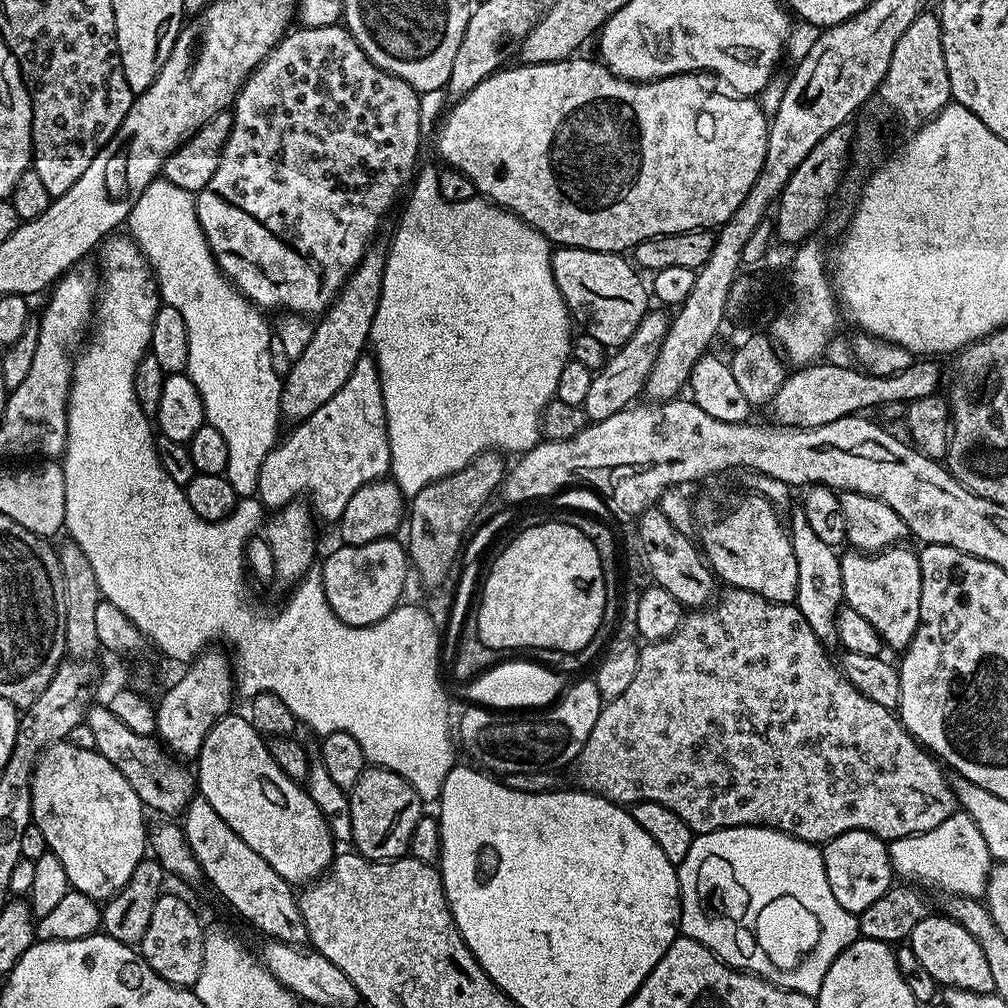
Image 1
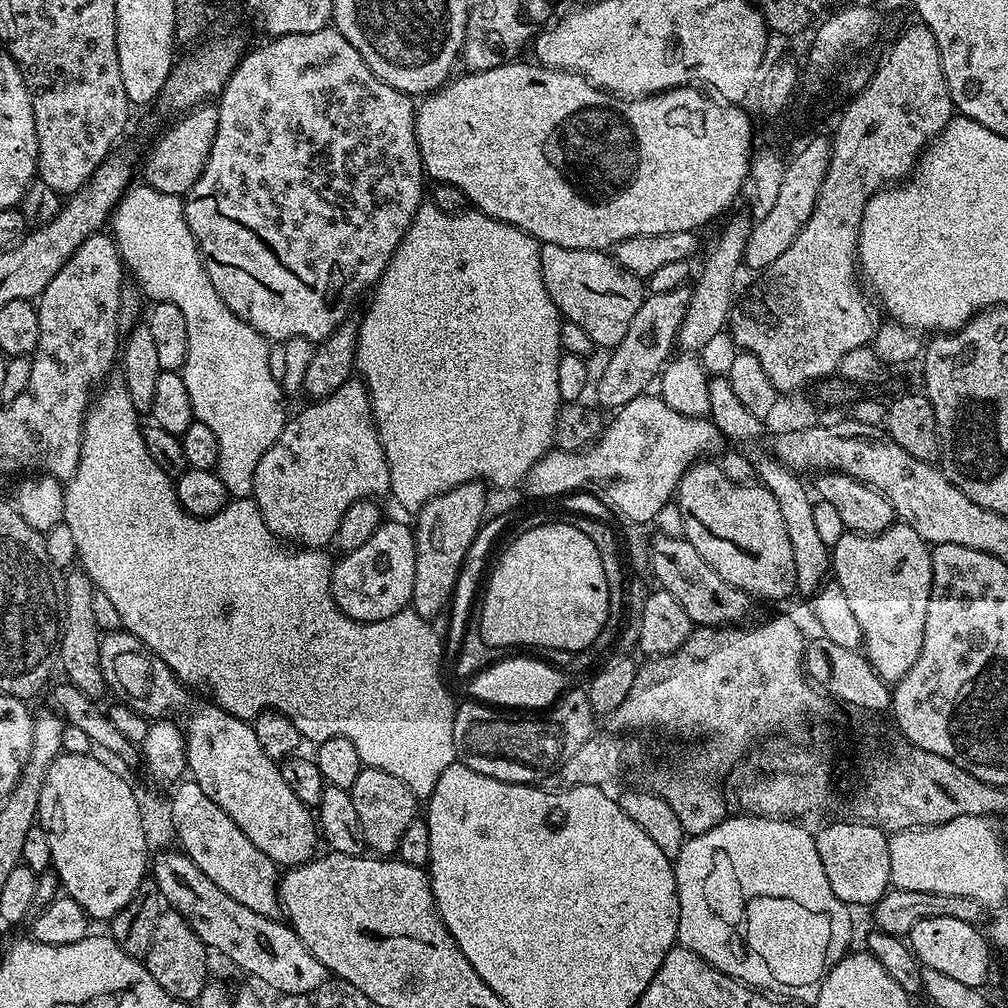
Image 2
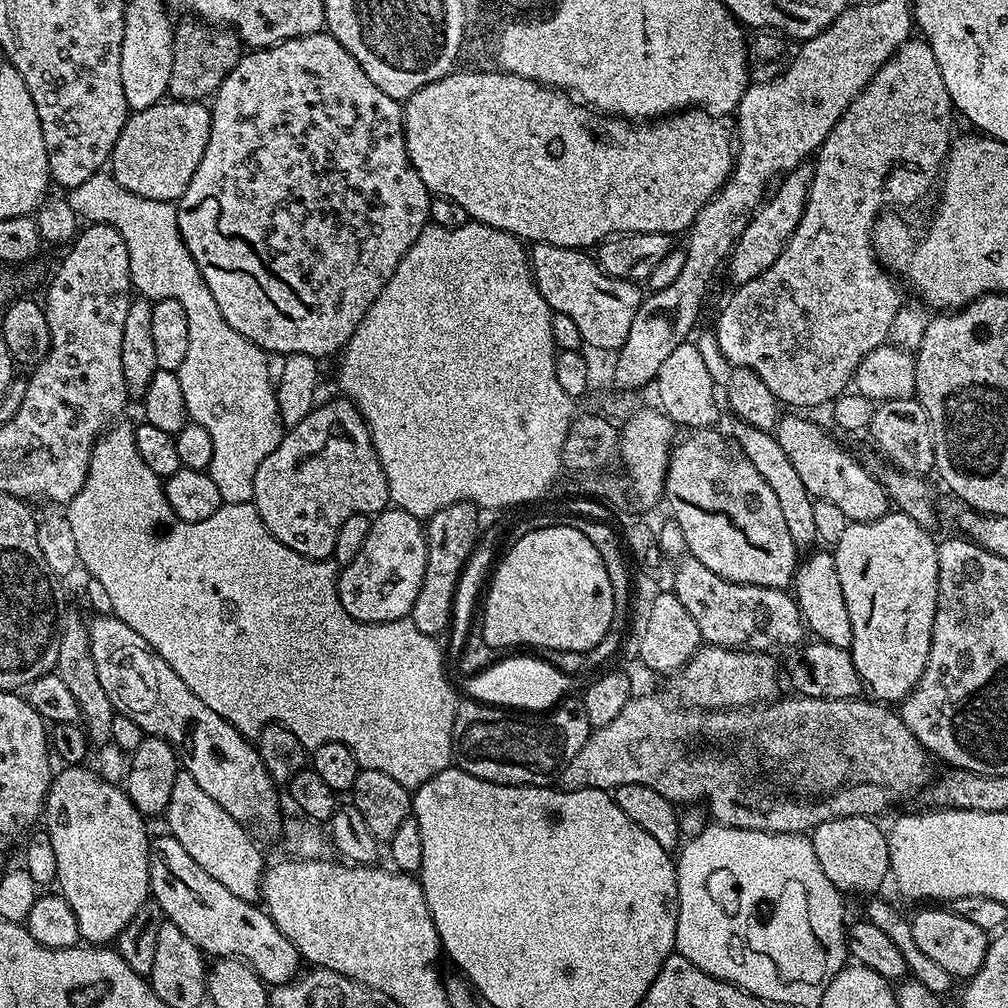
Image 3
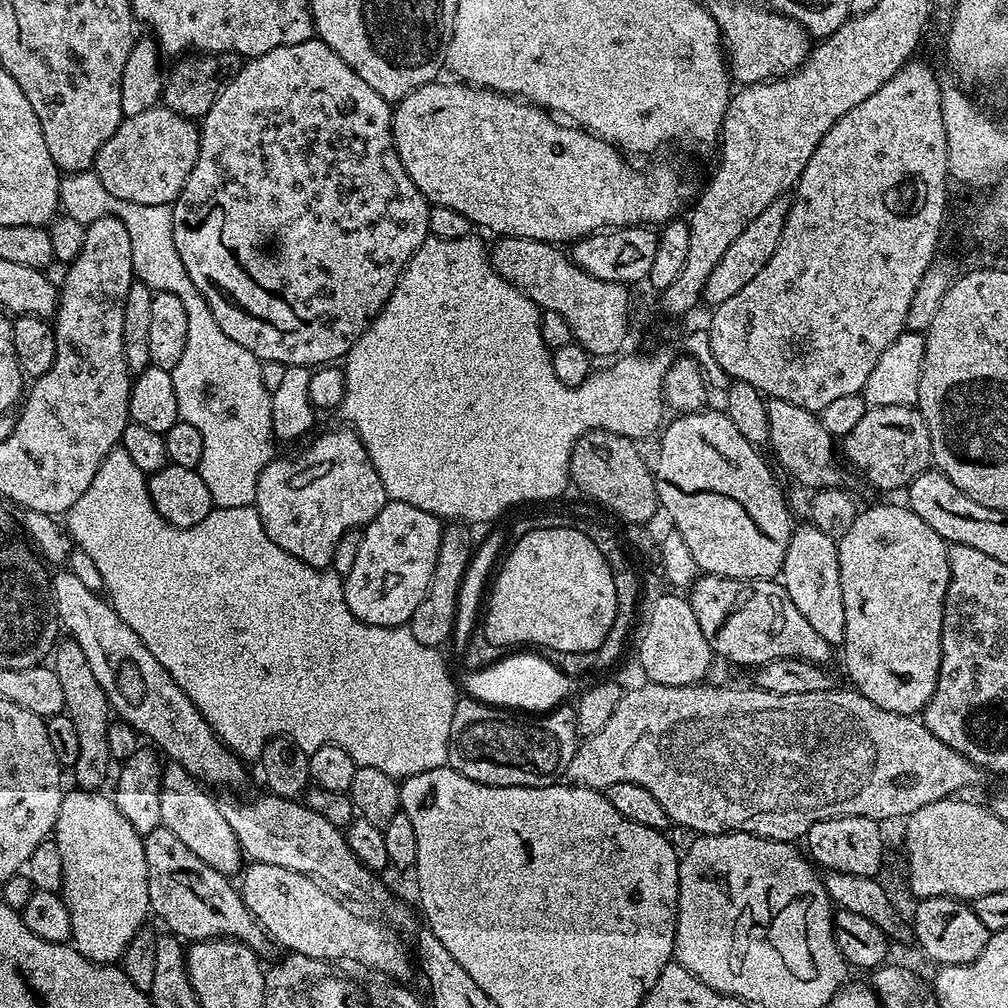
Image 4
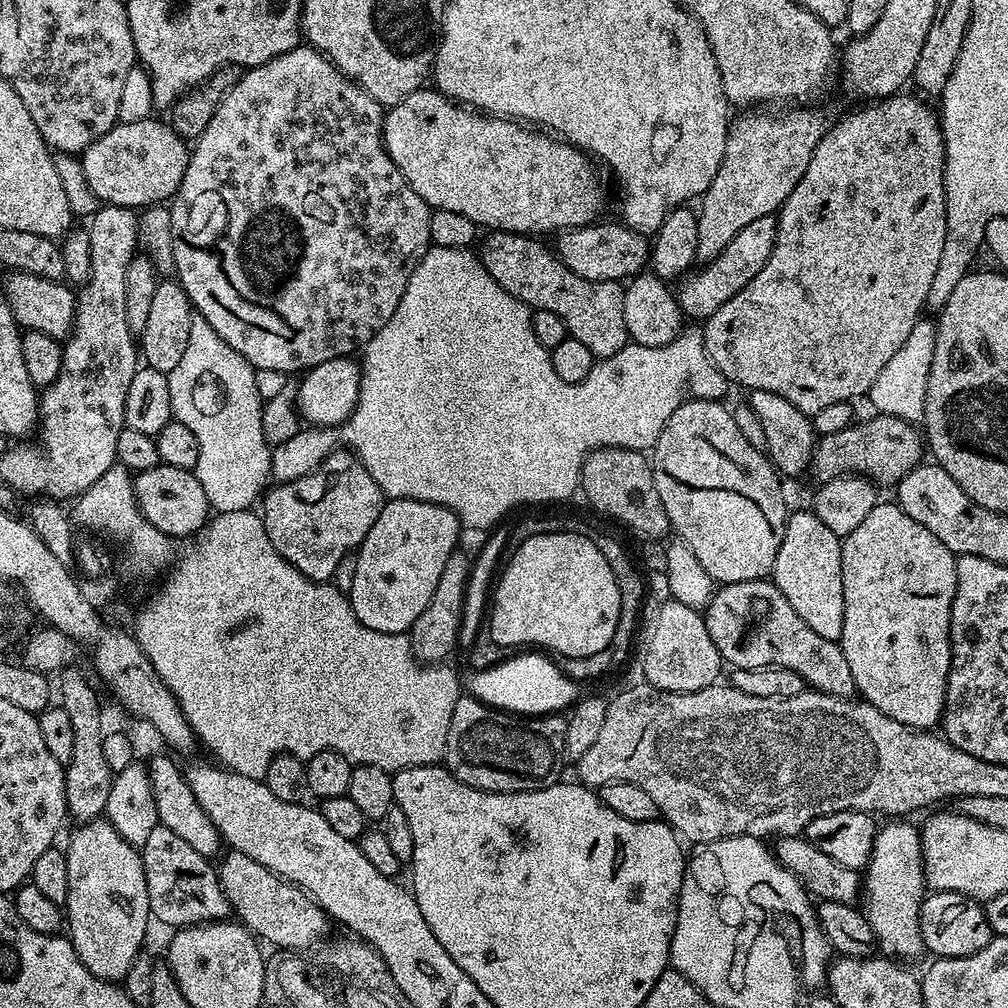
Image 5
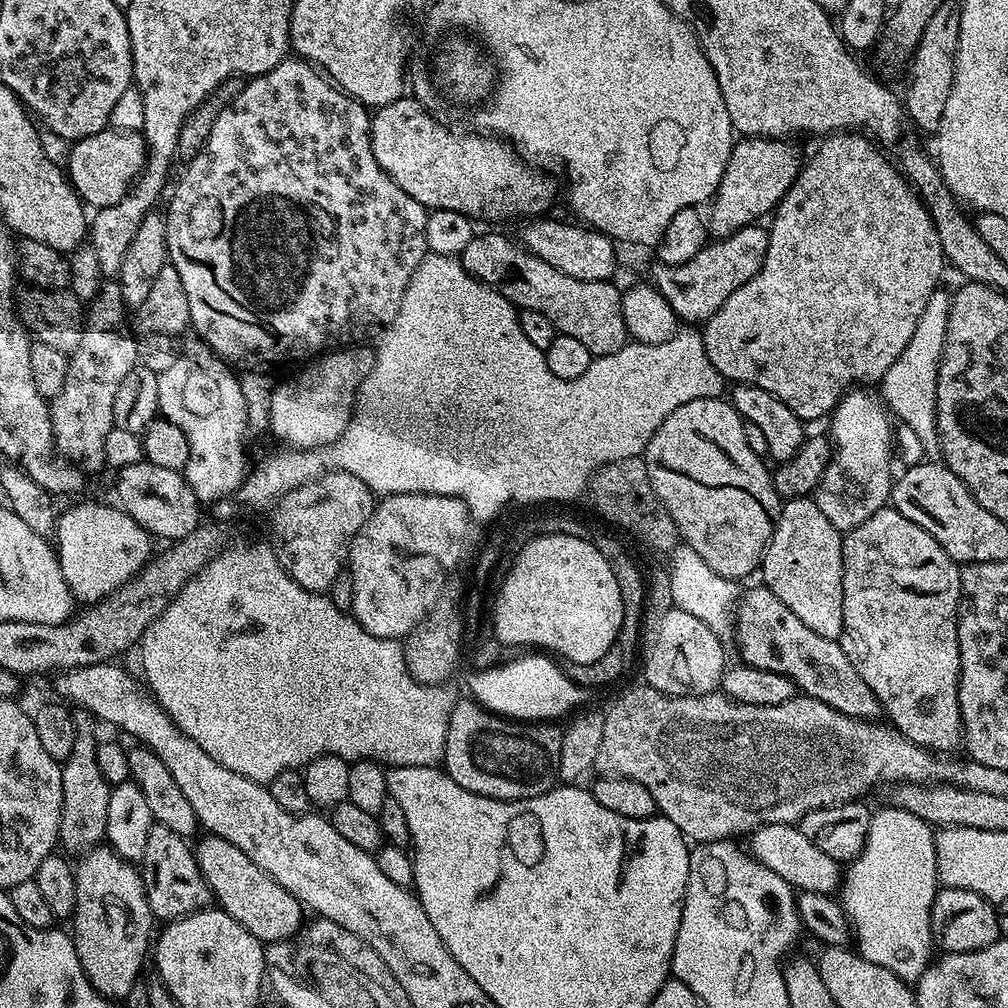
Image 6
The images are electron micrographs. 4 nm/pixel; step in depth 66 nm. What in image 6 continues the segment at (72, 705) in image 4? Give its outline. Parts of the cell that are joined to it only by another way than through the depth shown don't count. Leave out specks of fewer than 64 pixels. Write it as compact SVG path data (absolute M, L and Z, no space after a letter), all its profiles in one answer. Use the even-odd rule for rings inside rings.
M87 712L75 713L76 737L70 758L62 762L62 810L60 811L60 838L63 851L68 854L83 854L97 847L105 839L106 809L110 807L112 788L98 770L96 745L98 737L92 733L93 721ZM92 723L92 724L91 724Z

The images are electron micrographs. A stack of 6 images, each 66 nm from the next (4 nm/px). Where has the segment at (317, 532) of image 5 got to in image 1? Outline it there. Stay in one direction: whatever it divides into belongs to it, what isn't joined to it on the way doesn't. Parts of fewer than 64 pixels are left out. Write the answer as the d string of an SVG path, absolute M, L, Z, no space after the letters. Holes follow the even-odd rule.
M368 354L361 355L350 378L346 378L346 386L342 386L342 390L338 390L338 394L334 394L330 402L318 406L318 410L310 414L310 418L299 421L293 428L296 429L288 437L285 435L276 447L270 450L270 454L266 454L266 462L262 462L262 470L258 474L256 496L268 510L279 510L297 498L307 498L311 501L313 513L321 521L339 521L340 515L346 510L346 502L350 502L350 498L354 498L354 494L358 494L362 486L385 479L392 467L386 410L380 393L380 375L375 359Z

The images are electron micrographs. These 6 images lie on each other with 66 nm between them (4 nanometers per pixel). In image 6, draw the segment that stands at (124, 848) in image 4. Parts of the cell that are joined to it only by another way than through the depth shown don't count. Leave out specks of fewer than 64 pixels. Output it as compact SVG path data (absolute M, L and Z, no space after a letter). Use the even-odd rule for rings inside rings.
M107 846L91 848L89 852L83 853L79 860L75 865L78 902L76 912L70 921L70 928L73 928L71 931L76 941L76 953L82 970L94 986L94 990L101 992L109 1000L120 1002L141 979L140 967L144 964L144 956L146 960L149 955L150 941L154 936L154 917L146 898L144 878L137 869L136 872L132 869L135 867L129 861L123 860Z

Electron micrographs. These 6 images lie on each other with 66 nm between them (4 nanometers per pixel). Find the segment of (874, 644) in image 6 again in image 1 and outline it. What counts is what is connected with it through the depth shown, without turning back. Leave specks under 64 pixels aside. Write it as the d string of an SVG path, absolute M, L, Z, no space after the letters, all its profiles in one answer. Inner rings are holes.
M893 546L882 552L845 551L840 558L842 568L842 588L844 590L844 604L858 610L874 630L878 630L881 641L892 648L907 649L908 643L914 638L916 627L920 624L920 603L922 602L922 570L920 558L915 551L904 548L908 546Z

